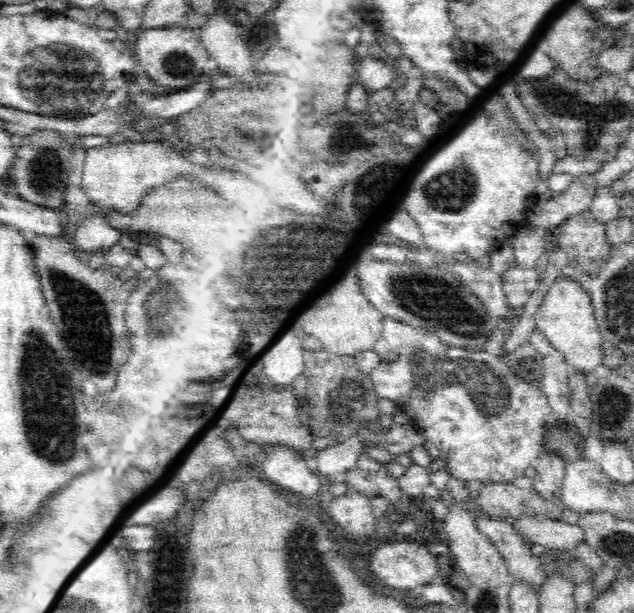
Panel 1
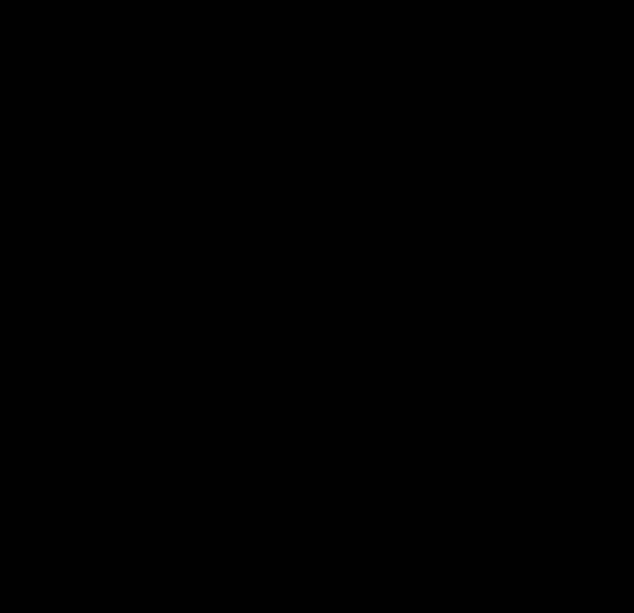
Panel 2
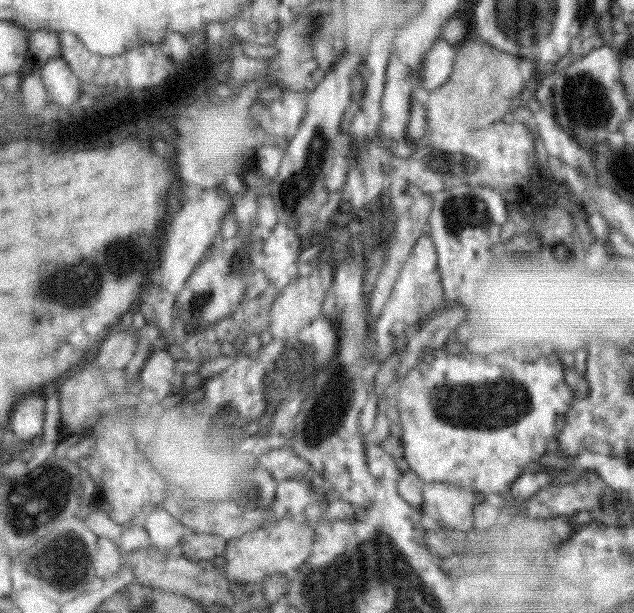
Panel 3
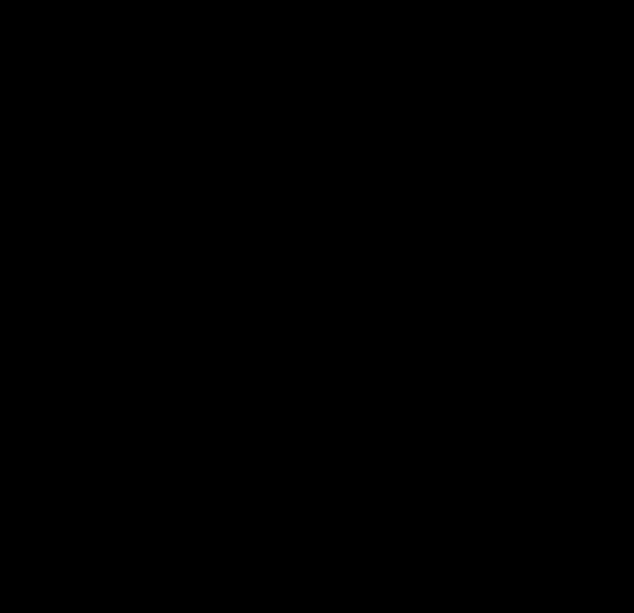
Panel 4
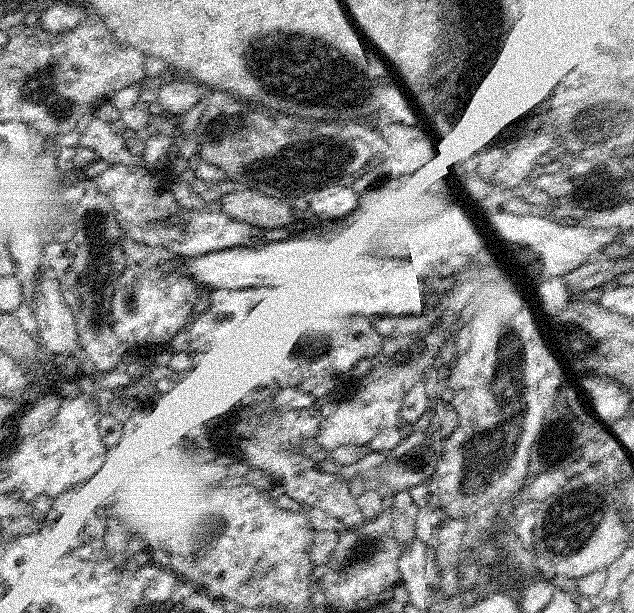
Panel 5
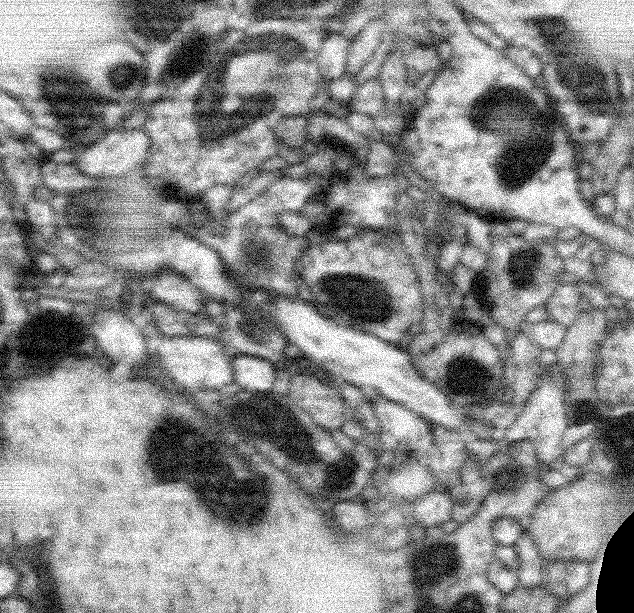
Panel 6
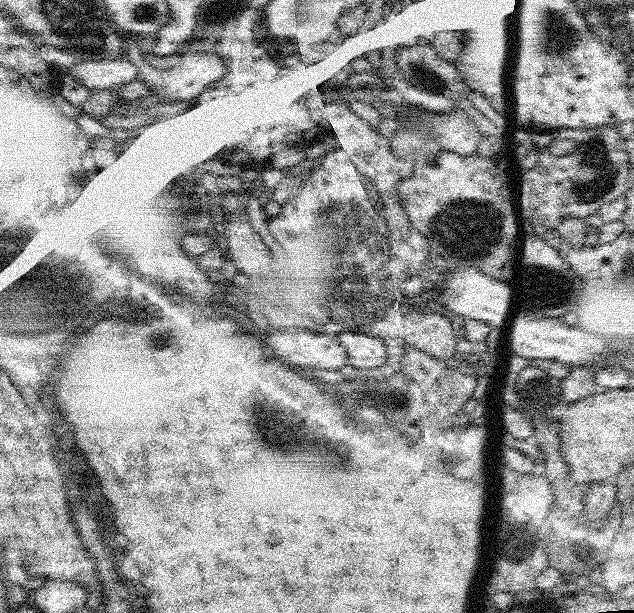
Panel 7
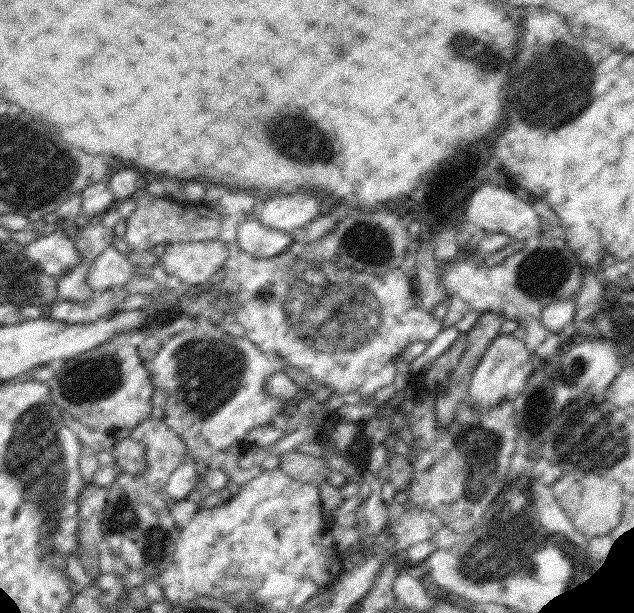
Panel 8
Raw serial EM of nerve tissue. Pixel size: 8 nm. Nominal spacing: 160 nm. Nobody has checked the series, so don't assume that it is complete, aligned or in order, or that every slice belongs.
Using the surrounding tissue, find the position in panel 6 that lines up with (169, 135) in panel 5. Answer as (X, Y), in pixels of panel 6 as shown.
(371, 495)

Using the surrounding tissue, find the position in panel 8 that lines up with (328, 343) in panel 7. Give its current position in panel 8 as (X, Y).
(302, 219)

